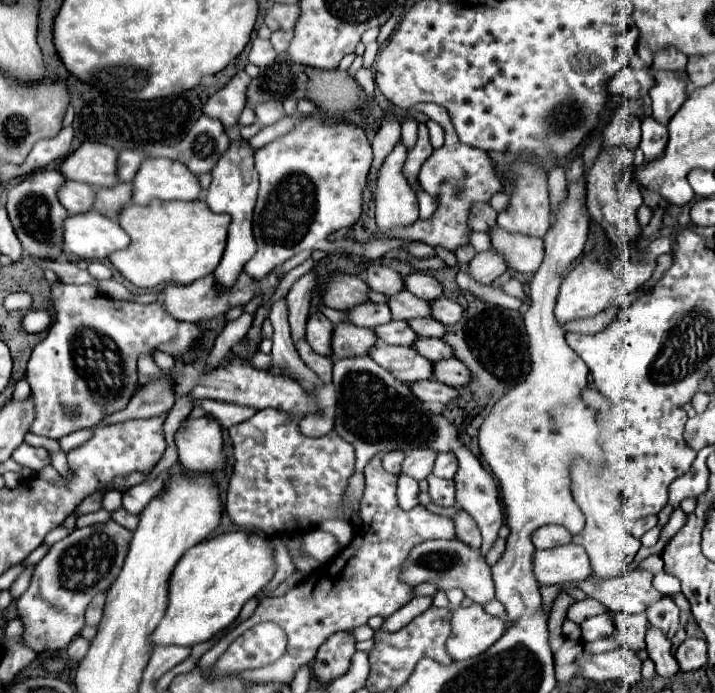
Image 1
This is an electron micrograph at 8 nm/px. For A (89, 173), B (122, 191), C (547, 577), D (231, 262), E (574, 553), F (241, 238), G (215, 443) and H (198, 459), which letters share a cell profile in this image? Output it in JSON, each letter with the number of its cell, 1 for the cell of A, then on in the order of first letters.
{"A":1,"B":2,"C":3,"D":4,"E":3,"F":4,"G":5,"H":5}

